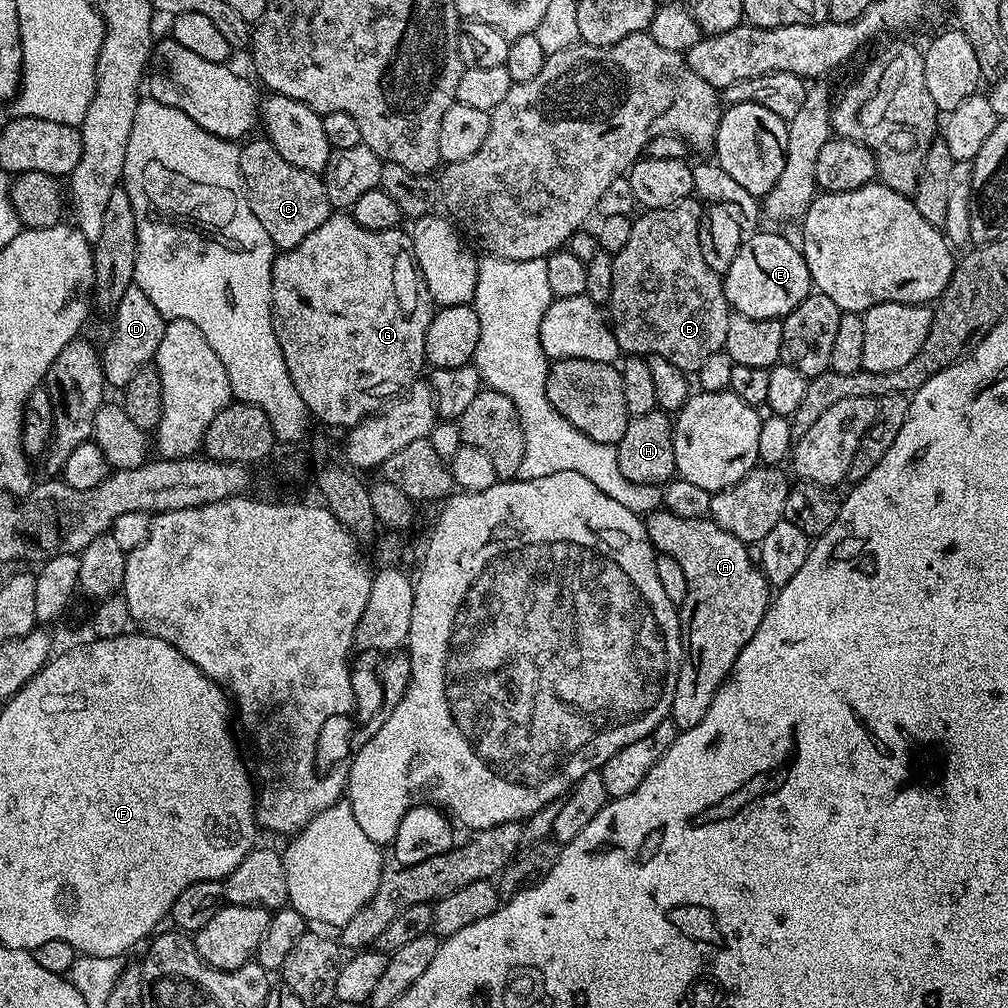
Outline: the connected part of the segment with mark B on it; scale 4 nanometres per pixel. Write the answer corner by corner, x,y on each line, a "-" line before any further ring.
689,198
674,206
649,208
633,219
626,246
622,246
622,250
612,258
614,284
607,303
607,307
612,308
610,325
621,353
645,358
651,355
670,358
674,366
694,374
710,354
723,349
730,309
728,299
724,297
721,277
710,270
710,266
706,266
706,258
702,258
701,215
701,201

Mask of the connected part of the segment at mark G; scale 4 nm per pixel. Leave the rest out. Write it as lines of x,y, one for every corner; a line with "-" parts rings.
333,214
329,216
314,234
306,234
296,248
281,251
272,261
272,321
278,342
282,346
282,358
286,358
286,370
290,370
290,378
294,386
298,386
298,394
302,394
302,402
309,413
316,416
324,424
332,428
347,430
383,409
385,405
396,399
401,392
421,379
420,371
426,368
424,343
426,330
432,321
434,301
426,286
426,278
416,261
412,237
400,228
390,230
366,230
354,222
351,214

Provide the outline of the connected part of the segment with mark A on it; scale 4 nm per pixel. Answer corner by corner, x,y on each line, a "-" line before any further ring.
664,511
647,513
646,523
652,547
657,553
672,556
674,562
678,562
678,566
682,566
683,572
686,573
686,598
678,608
684,658
680,662
680,673
674,686
674,702
670,713
670,719
676,723
677,729
683,730
698,726
698,722
706,718
706,710
710,710
714,694
718,694
724,679
732,673
732,667
742,646
746,646
746,642
754,638
754,630
758,630
762,618
768,613
770,585
754,563
753,553
752,556
748,553
751,552
749,545
734,538
734,534
726,534
726,530
722,530
711,518
705,518
703,515
679,516
676,512

